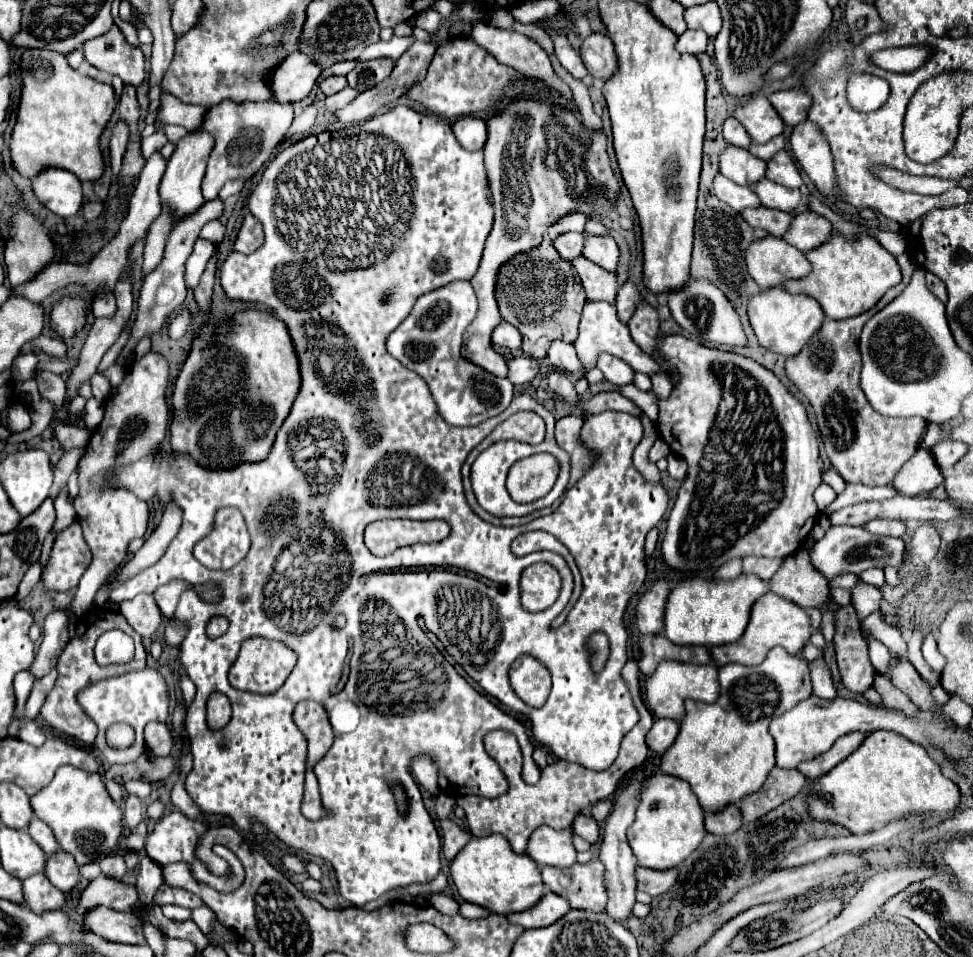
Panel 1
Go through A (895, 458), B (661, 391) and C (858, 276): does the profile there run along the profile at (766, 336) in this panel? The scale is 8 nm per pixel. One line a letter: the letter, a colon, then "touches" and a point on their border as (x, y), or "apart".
A: touches (809, 340)
B: apart
C: touches (807, 295)

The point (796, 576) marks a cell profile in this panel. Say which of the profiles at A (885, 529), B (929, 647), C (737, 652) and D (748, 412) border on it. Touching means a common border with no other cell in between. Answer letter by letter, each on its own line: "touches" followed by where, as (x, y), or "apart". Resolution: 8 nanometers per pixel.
A: apart
B: apart
C: touches (788, 598)
D: touches (793, 552)

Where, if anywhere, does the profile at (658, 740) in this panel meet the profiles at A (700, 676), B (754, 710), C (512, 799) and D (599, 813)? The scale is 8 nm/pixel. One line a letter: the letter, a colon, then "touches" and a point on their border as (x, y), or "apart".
A: touches (667, 718)
B: touches (673, 740)
C: touches (646, 735)
D: apart

